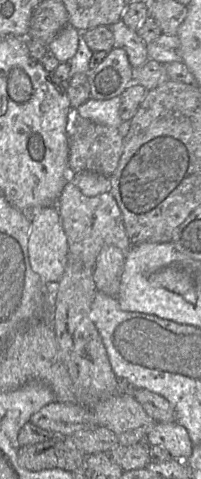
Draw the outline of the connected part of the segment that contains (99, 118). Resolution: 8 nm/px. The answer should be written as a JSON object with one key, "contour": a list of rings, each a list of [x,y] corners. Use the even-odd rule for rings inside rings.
{"contour":[[[119,96],[108,100],[90,98],[78,108],[73,109],[73,114],[90,119],[96,124],[118,128],[122,122],[119,116],[120,104]]]}

